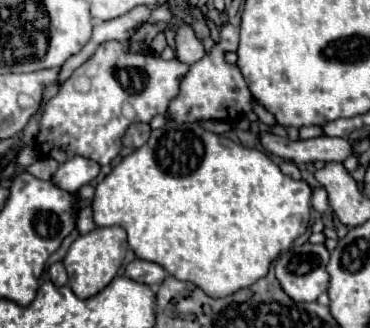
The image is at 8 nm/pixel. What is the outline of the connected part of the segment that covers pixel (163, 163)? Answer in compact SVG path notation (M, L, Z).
M167 121L163 127L153 129L149 141L135 149L133 153L129 153L127 157L121 159L119 165L115 165L111 169L111 173L99 181L95 185L95 197L91 201L91 209L93 209L93 221L97 227L107 227L107 225L119 225L127 231L129 235L129 245L131 251L145 261L153 261L159 263L161 267L165 267L165 271L173 277L177 277L179 281L189 281L197 287L201 287L209 297L227 297L229 293L237 293L237 289L245 289L249 285L253 285L255 281L259 281L261 277L265 277L269 265L273 259L277 259L277 255L281 251L287 251L291 247L291 243L305 233L307 225L309 225L309 199L311 199L311 187L305 181L295 181L289 175L285 175L279 165L275 165L263 151L257 149L247 149L235 143L221 143L223 139L215 133L207 133L203 131L201 125L197 123L179 123L179 121Z

